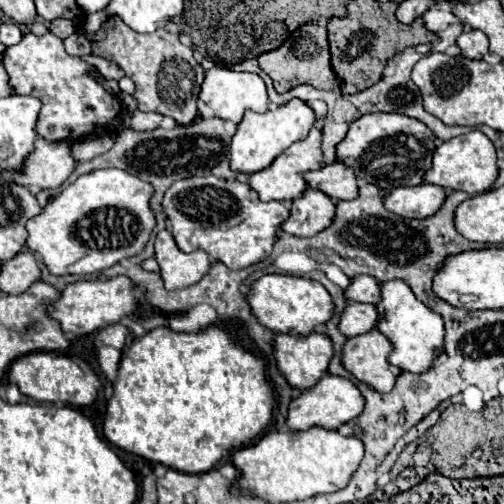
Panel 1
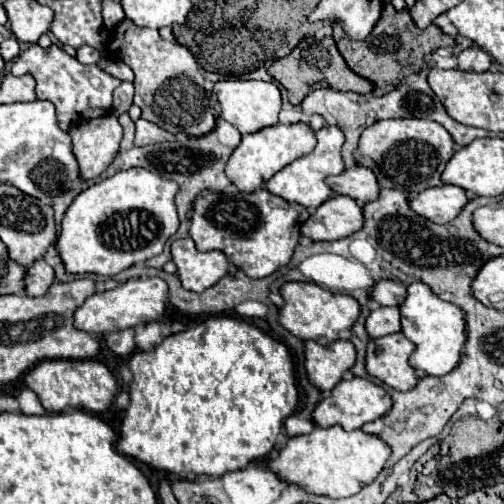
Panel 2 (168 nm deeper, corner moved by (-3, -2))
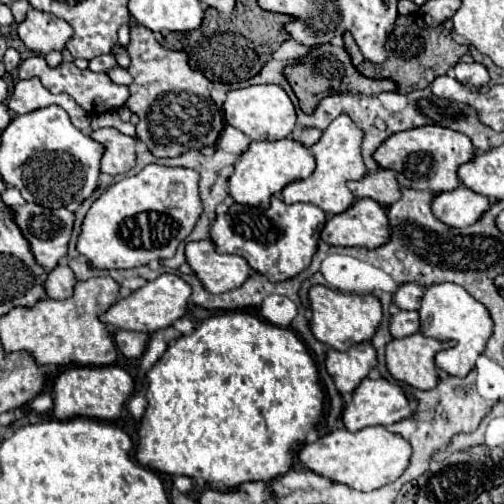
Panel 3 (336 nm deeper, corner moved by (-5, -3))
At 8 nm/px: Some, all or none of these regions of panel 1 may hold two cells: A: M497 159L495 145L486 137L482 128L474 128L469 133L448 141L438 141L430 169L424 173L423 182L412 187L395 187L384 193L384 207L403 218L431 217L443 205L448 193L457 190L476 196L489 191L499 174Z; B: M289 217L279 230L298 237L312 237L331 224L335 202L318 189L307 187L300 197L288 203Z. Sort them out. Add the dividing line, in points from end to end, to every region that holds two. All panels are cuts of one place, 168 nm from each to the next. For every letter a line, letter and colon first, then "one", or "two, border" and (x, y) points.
A: two, border (423, 182), (438, 184), (448, 192)
B: one

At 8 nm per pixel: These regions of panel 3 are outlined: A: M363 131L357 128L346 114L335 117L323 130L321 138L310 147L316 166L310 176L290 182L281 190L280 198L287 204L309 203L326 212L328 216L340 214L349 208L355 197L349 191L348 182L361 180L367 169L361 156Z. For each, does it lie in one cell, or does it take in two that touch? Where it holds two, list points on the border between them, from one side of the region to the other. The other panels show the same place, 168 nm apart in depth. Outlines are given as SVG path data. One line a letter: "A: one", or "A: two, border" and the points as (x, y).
A: one

